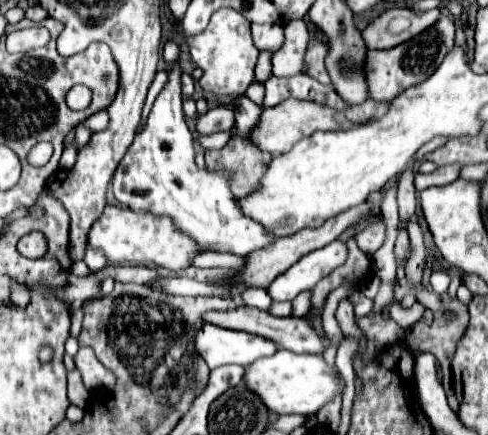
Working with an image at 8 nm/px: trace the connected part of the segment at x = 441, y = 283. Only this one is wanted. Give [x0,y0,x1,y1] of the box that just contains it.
[432,271,450,293]

